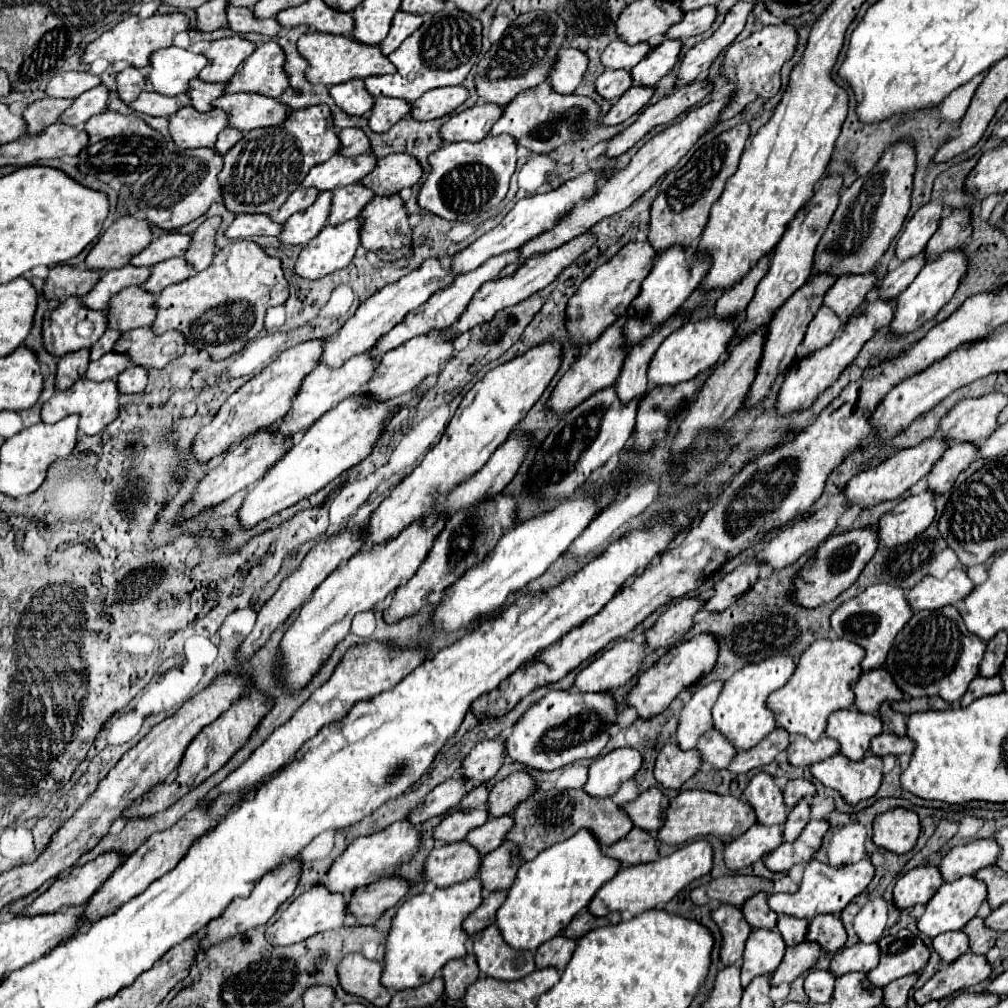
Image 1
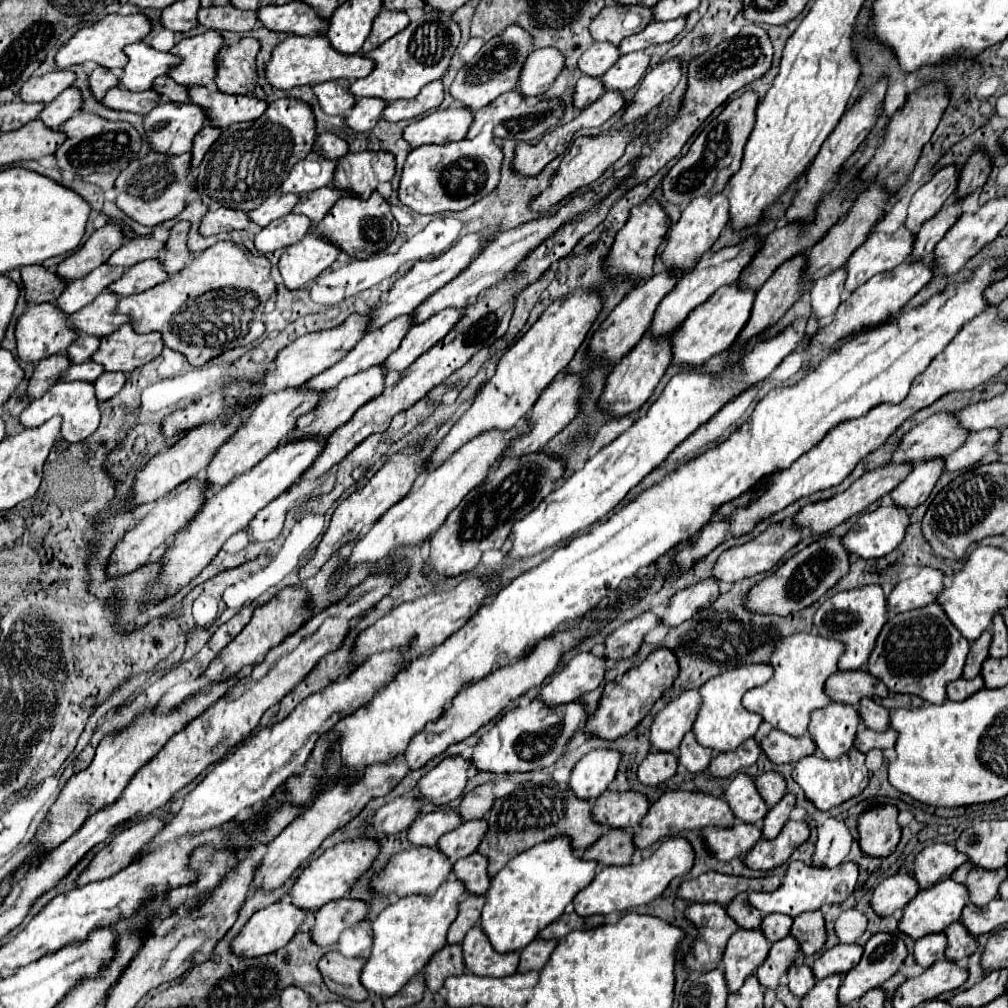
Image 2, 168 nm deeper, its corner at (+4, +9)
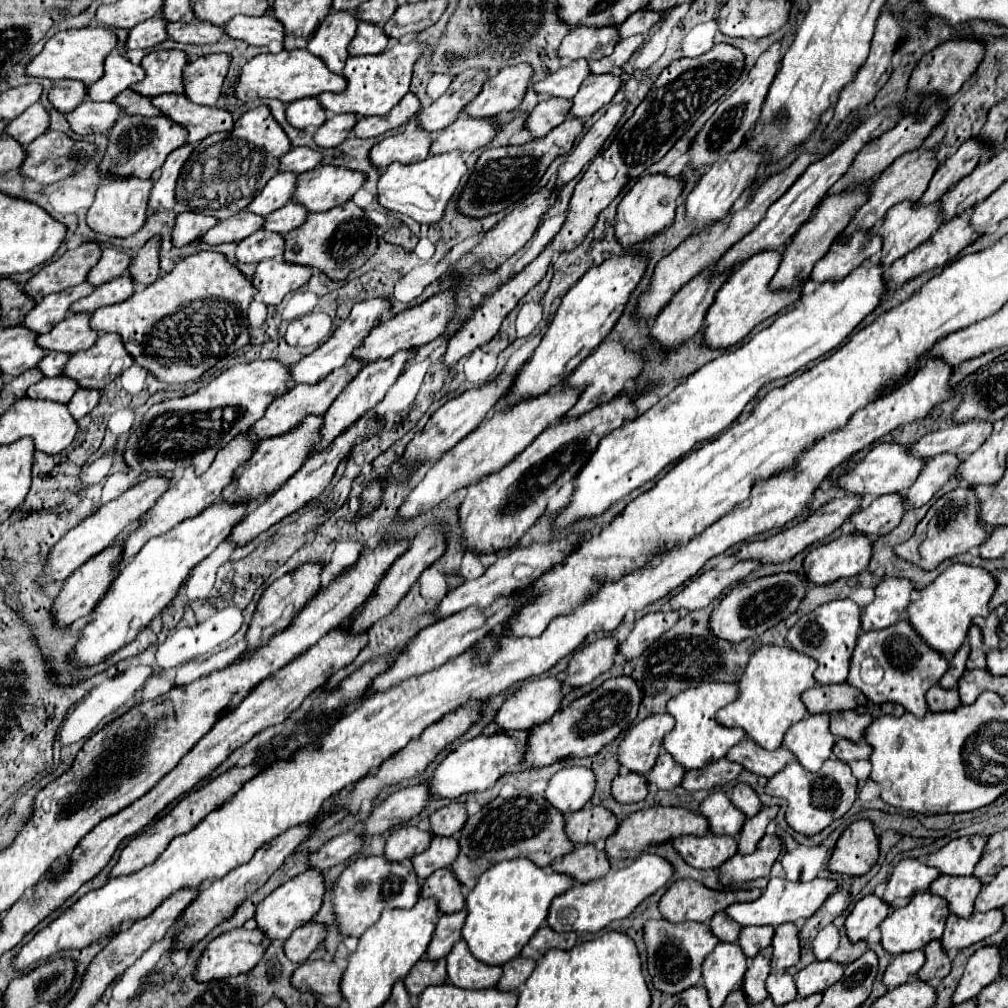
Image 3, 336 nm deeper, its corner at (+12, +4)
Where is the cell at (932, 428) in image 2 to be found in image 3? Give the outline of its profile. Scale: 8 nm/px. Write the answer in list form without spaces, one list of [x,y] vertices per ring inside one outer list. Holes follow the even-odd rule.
[[[879,443],[865,455],[865,459],[851,473],[839,477],[837,483],[849,493],[879,497],[895,491],[905,491],[905,487],[909,487],[909,483],[917,479],[917,471],[921,471],[923,465],[925,463],[921,463],[921,459],[913,459],[913,455],[909,455],[909,445]]]

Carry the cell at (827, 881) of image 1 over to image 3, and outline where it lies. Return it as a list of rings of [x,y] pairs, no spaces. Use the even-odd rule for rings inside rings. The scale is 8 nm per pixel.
[[[769,879],[769,885],[765,889],[765,893],[751,903],[735,903],[729,905],[725,911],[727,915],[737,921],[739,925],[747,927],[747,925],[781,925],[787,921],[805,921],[809,919],[821,905],[823,901],[837,891],[837,881],[835,879],[813,879],[809,883],[803,881],[789,881],[789,879]]]

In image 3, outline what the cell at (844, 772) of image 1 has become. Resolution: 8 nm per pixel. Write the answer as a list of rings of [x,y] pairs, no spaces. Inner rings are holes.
[[[827,759],[817,773],[805,771],[805,767],[793,761],[769,779],[767,793],[787,799],[785,819],[797,833],[815,835],[851,809],[857,797],[857,779],[853,777],[851,767],[839,759]]]

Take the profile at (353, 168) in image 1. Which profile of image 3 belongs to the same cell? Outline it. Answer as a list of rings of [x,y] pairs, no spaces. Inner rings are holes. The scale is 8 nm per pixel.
[[[289,171],[287,173],[277,173],[265,185],[265,189],[253,199],[253,203],[247,209],[257,213],[257,215],[267,217],[269,213],[273,213],[279,207],[293,201],[293,183],[297,183],[297,175],[293,175]]]

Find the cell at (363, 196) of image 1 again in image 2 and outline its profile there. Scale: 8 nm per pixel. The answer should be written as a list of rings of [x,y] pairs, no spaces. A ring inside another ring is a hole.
[[[333,186],[313,190],[299,198],[299,202],[293,206],[291,214],[303,214],[311,222],[319,222],[329,212],[329,206],[333,206],[333,202],[337,202],[337,198],[341,198],[341,196],[343,196],[341,190],[333,190]]]

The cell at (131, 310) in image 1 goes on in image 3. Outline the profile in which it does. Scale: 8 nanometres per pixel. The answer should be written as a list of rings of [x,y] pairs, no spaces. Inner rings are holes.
[[[71,313],[59,321],[49,333],[39,335],[37,343],[49,351],[67,351],[77,353],[89,349],[99,339],[99,333],[89,327],[87,313]]]

